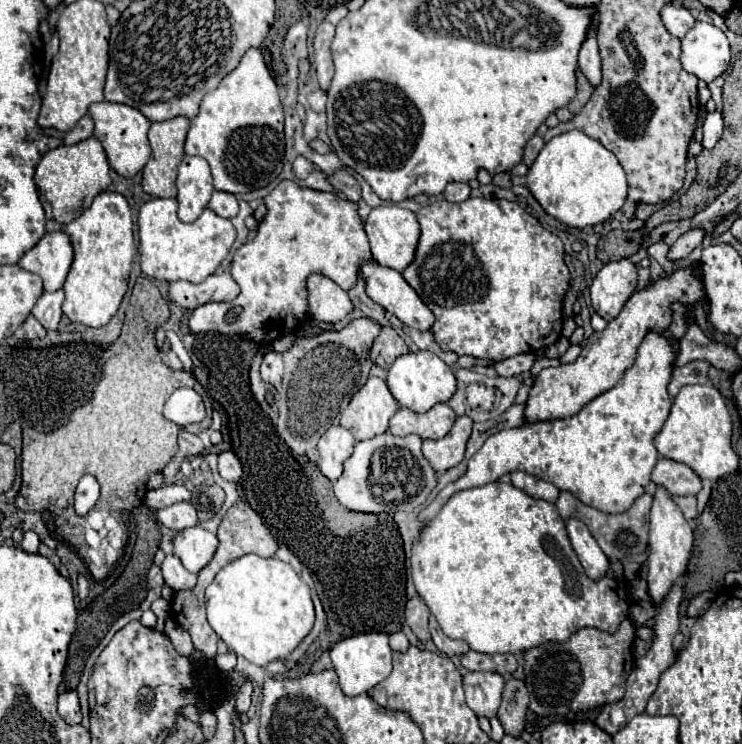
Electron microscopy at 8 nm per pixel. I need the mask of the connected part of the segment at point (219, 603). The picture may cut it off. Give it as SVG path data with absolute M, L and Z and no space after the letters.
M255 554L241 556L219 570L215 580L205 590L205 606L211 628L229 646L229 650L257 666L265 666L273 660L287 658L309 634L315 620L309 586L295 574L295 570L277 558L261 558Z

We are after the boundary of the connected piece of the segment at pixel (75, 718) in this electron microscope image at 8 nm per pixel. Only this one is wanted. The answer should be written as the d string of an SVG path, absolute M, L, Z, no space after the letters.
M69 690L69 692L59 694L57 710L59 710L59 716L61 716L67 724L79 724L79 722L81 722L81 708L79 708L77 692L75 692L75 690Z

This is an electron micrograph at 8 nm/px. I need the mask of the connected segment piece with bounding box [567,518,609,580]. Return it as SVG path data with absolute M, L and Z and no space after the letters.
M571 518L567 522L567 532L569 532L571 544L573 544L573 548L575 548L577 556L579 556L579 562L585 568L585 574L591 580L603 578L607 568L609 568L609 560L603 554L603 550L599 548L597 540L591 536L589 528L581 520Z

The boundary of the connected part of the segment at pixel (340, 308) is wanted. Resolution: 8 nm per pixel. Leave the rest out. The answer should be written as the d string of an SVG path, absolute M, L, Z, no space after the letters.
M319 274L309 276L307 290L309 290L309 308L311 308L309 314L313 320L339 322L353 310L349 294L325 276Z

